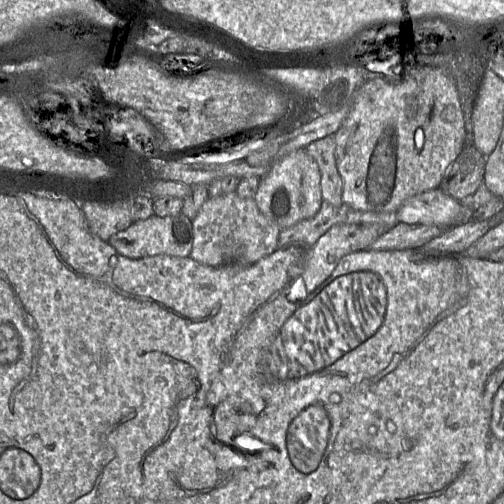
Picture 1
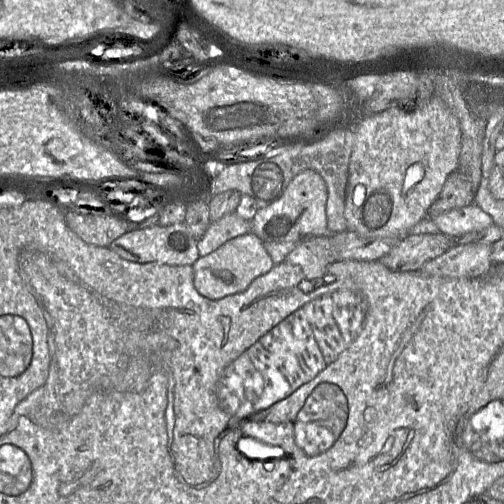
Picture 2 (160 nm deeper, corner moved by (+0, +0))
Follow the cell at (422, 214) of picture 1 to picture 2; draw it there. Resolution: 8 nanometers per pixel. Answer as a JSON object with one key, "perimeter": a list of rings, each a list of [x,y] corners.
{"perimeter":[[[474,203],[442,213],[433,221],[440,233],[450,238],[460,237],[471,231],[481,231],[494,224],[493,219]]]}

